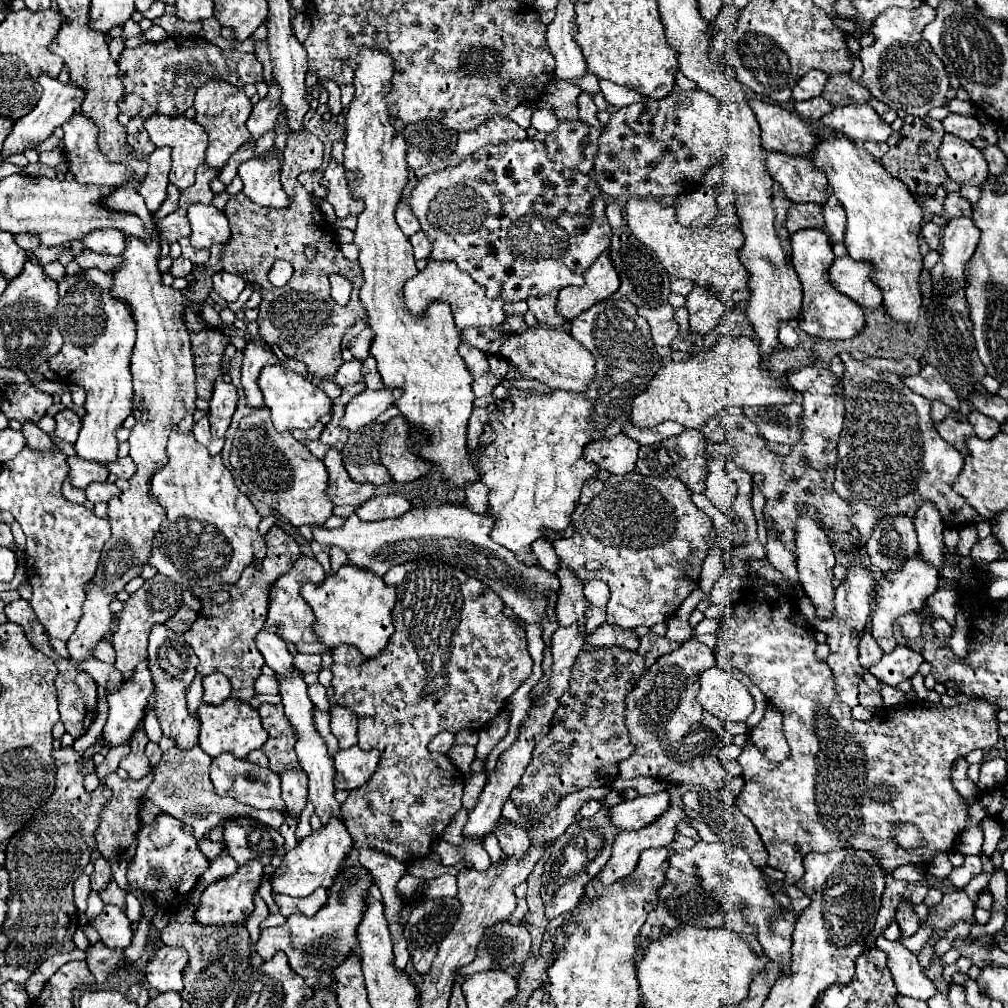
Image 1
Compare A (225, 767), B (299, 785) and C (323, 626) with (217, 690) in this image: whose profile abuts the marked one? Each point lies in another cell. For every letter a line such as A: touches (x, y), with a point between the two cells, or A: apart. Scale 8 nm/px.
A: apart
B: apart
C: apart

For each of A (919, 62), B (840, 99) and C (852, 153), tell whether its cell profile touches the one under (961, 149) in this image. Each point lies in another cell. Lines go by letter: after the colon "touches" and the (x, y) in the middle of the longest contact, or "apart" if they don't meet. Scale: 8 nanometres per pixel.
A: apart
B: apart
C: apart

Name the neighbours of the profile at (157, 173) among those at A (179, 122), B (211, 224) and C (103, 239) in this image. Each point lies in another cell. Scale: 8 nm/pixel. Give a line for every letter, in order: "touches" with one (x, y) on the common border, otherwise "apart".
A: touches (170, 159)
B: apart
C: apart

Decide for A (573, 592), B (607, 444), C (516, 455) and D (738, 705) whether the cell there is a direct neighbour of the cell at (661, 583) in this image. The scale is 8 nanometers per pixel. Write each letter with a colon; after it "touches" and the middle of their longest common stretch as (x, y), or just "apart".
A: touches (572, 570)
B: touches (622, 473)
C: touches (579, 497)
D: apart

